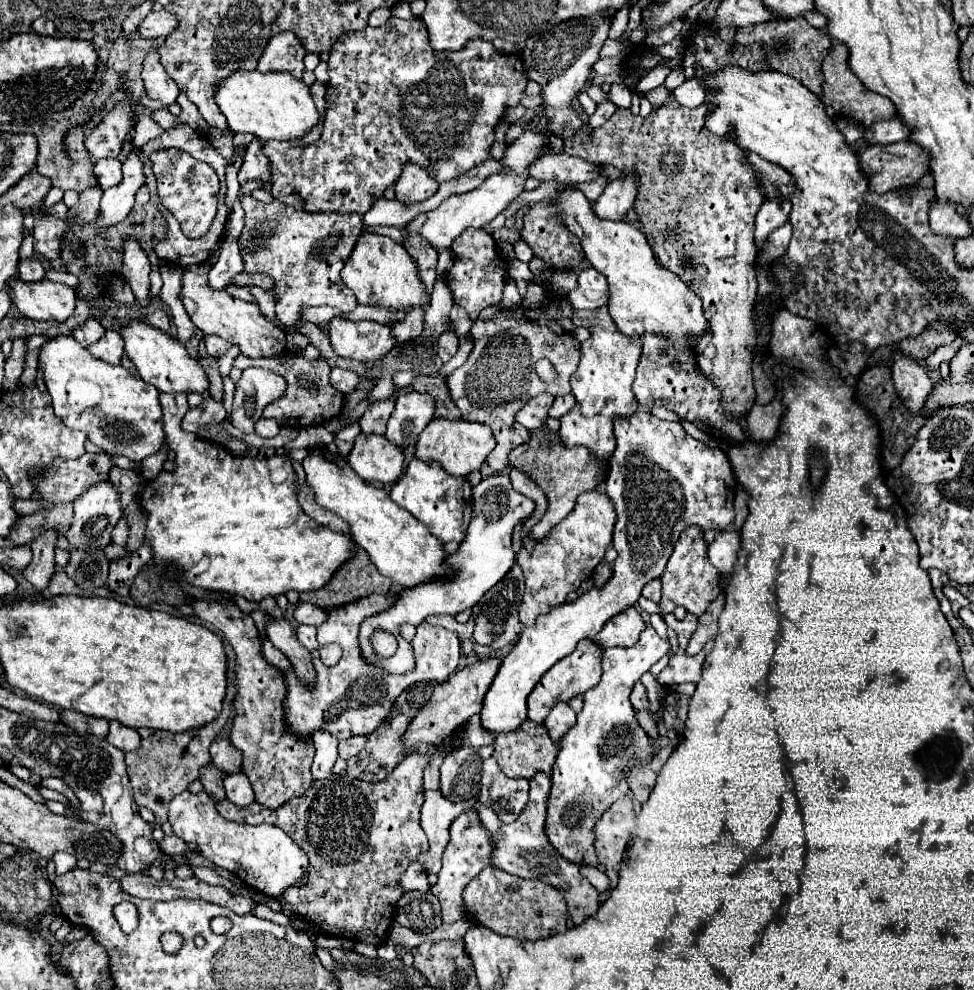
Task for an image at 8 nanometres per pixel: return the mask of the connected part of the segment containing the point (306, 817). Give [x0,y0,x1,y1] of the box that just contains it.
[217,751,431,945]

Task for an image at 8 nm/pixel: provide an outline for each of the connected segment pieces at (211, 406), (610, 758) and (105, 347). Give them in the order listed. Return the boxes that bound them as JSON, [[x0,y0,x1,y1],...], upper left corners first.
[[183,397,225,433],[545,627,669,867],[89,329,123,365]]

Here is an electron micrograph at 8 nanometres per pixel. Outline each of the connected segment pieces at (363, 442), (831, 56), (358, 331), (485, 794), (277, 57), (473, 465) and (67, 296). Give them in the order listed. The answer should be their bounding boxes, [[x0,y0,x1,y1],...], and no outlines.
[[347,435,403,483],[821,41,895,127],[329,317,395,361],[477,757,529,823],[257,31,307,77],[417,419,495,477],[11,279,75,323]]

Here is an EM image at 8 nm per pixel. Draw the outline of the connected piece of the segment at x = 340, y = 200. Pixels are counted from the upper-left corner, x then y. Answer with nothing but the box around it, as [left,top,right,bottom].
[263,17,527,215]

